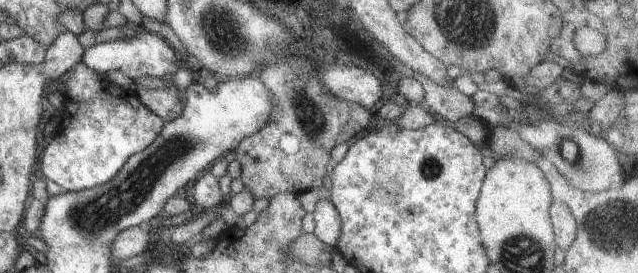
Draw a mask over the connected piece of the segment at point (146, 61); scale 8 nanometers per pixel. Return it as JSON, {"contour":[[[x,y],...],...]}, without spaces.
{"contour":[[[146,31],[138,32],[133,38],[123,38],[123,40],[113,40],[101,44],[84,48],[82,61],[95,72],[123,72],[134,81],[141,76],[153,76],[161,79],[171,79],[177,73],[182,63],[182,58],[173,49],[169,42],[160,34]]]}

